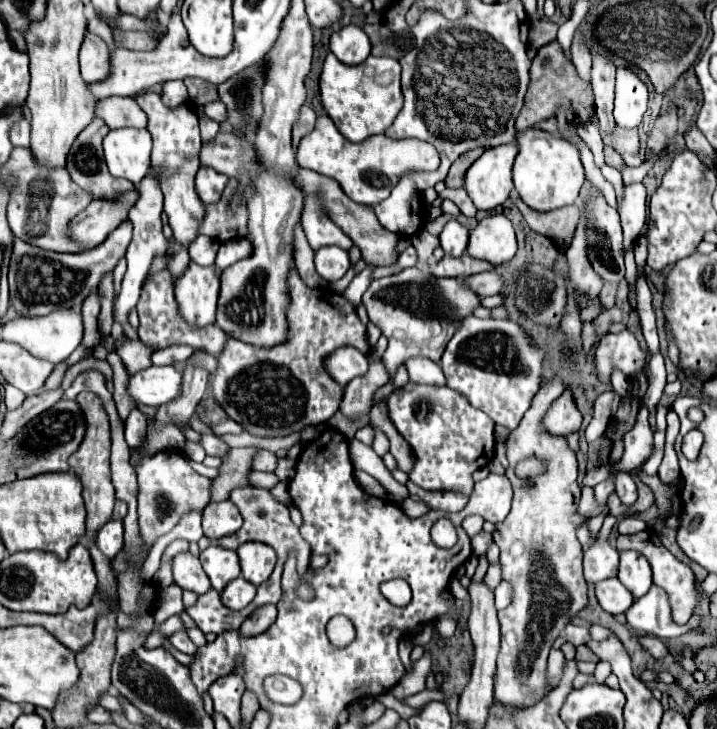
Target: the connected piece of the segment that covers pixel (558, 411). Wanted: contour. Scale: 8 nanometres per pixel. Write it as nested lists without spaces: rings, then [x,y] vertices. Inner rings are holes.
[[[564,391],[546,411],[544,419],[542,419],[542,427],[556,435],[556,437],[566,437],[572,431],[578,431],[582,423],[582,415],[574,405],[572,393]]]

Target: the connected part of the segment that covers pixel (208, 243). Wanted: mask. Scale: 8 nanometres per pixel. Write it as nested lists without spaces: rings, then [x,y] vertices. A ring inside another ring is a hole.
[[[198,235],[192,245],[190,245],[190,259],[198,265],[212,265],[214,259],[216,259],[216,253],[218,253],[218,247],[220,243],[206,237],[206,235]]]

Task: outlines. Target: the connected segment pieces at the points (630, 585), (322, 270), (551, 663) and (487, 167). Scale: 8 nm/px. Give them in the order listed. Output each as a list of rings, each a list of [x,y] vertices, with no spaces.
[[[622,551],[618,579],[634,595],[634,599],[642,597],[652,587],[652,571],[646,557],[638,551]]]
[[[322,247],[316,251],[314,255],[314,263],[316,263],[316,271],[322,279],[326,281],[338,281],[344,277],[344,273],[350,267],[350,259],[348,253],[340,247]]]
[[[552,649],[550,657],[548,657],[548,677],[550,677],[550,685],[558,685],[560,677],[562,677],[562,669],[564,669],[564,655],[560,649]]]
[[[514,143],[486,149],[464,175],[464,189],[478,211],[502,205],[514,189],[512,167],[518,148]]]

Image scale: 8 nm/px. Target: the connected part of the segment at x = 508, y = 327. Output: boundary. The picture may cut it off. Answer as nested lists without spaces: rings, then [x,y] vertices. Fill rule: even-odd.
[[[470,315],[460,321],[460,327],[440,359],[440,367],[450,389],[462,393],[474,407],[488,413],[494,423],[516,429],[540,389],[542,359],[542,349],[534,349],[524,329],[514,321],[478,319]]]

